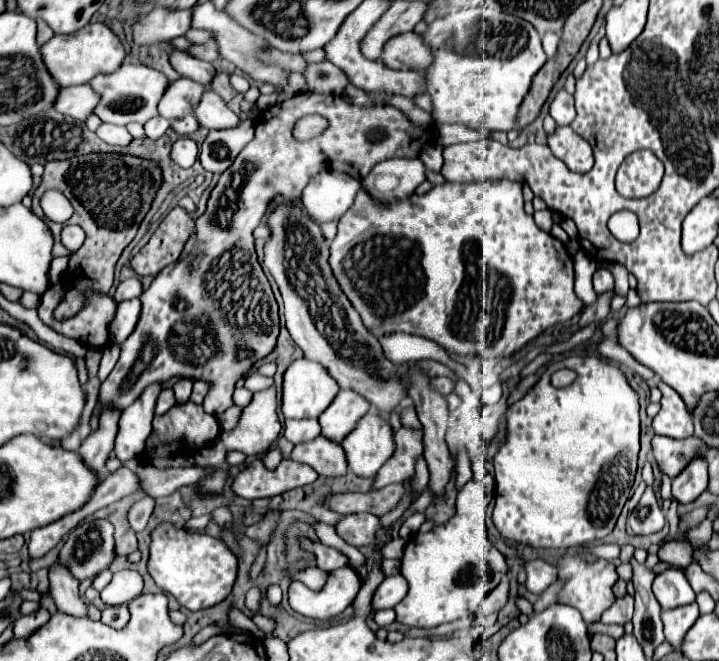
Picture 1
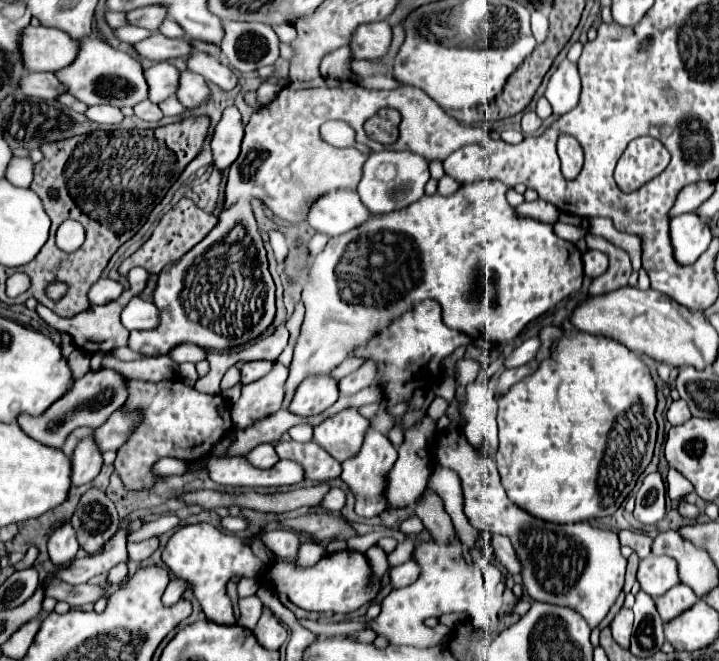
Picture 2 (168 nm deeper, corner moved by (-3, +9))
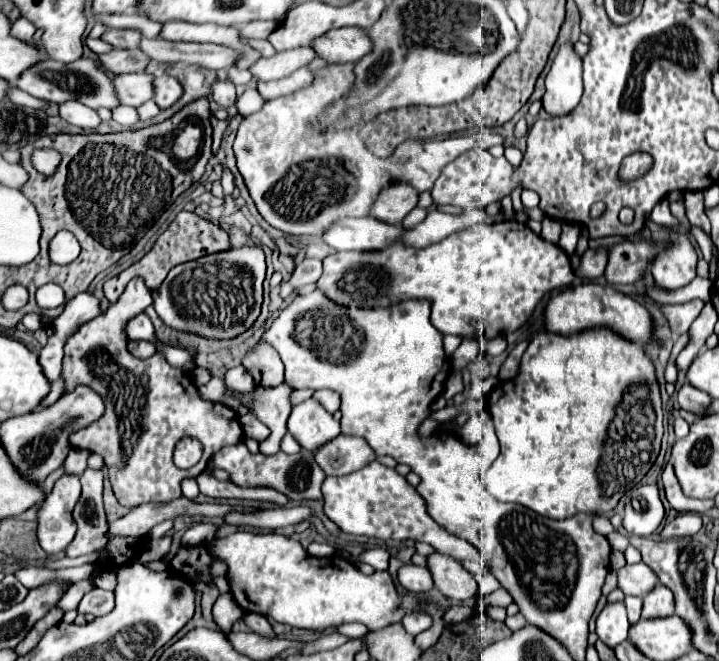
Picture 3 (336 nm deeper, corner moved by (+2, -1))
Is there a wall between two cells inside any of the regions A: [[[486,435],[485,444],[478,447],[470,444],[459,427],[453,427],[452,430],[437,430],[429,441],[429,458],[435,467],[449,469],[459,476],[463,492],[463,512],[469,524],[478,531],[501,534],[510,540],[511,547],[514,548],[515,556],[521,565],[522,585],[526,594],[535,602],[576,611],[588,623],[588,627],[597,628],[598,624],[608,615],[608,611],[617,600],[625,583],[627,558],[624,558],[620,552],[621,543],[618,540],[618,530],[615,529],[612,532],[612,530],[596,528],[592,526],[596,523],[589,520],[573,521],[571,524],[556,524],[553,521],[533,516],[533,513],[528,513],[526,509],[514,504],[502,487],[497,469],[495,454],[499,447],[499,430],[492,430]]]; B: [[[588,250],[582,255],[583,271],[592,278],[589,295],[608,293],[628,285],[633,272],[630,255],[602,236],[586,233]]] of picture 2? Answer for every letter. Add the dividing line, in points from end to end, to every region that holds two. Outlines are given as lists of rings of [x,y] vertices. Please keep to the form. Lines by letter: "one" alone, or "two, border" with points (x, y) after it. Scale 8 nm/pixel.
A: one
B: two, border (588, 249), (599, 249), (608, 259), (606, 269), (593, 279)

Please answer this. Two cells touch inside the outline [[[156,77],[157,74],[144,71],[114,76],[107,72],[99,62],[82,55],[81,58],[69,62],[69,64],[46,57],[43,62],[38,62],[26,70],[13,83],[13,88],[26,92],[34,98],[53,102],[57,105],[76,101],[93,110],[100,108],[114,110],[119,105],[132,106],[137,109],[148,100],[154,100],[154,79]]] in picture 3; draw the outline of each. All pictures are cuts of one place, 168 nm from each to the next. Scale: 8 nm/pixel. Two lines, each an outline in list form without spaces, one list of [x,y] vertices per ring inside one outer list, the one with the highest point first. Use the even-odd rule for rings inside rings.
[[[81,55],[78,60],[65,64],[65,62],[58,62],[58,60],[46,57],[43,62],[38,62],[29,70],[26,70],[13,83],[13,88],[26,92],[26,94],[34,96],[34,98],[53,102],[57,105],[76,101],[93,110],[99,110],[100,108],[114,110],[114,108],[121,105],[121,102],[118,101],[113,80],[114,75],[107,72],[99,62],[95,62],[91,58],[85,58]]]
[[[127,73],[114,76],[114,87],[117,90],[118,101],[121,105],[137,109],[148,100],[154,100],[154,79],[157,74]]]

